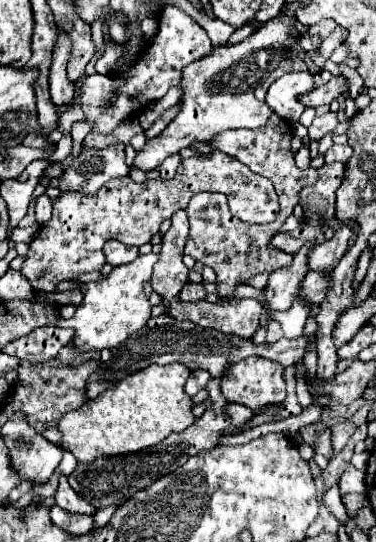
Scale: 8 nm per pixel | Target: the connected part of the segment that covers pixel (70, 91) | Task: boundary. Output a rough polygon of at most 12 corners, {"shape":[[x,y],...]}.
{"shape":[[58,32],[50,66],[50,96],[56,112],[74,98],[74,84],[66,78],[70,38]]}

